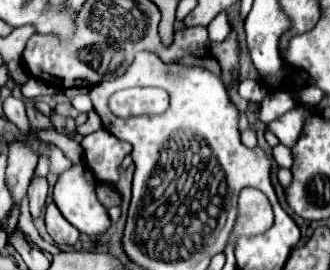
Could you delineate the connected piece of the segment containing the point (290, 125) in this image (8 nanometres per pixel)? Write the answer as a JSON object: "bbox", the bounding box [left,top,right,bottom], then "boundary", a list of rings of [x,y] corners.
{"bbox":[268,105,312,149],"boundary":[[[300,105],[292,111],[288,111],[286,115],[282,115],[280,119],[272,121],[268,125],[268,129],[274,131],[274,135],[280,139],[280,143],[288,149],[294,147],[294,139],[300,135],[302,131],[302,123],[304,123],[304,117],[312,111],[312,105]]]}

